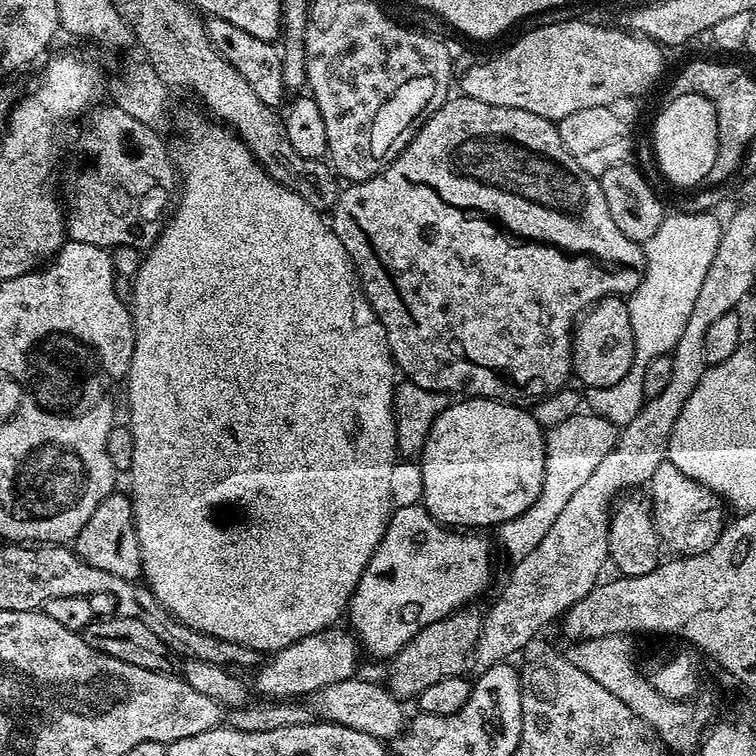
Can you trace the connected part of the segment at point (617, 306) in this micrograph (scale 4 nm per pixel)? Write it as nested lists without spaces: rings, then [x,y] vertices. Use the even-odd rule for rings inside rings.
[[[605,296],[579,317],[572,333],[572,371],[586,387],[607,390],[623,385],[635,357],[634,330],[623,299]]]

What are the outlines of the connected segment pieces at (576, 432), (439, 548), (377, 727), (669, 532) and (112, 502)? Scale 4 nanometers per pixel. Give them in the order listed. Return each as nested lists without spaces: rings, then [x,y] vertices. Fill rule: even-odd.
[[[584,415],[571,416],[564,422],[558,422],[558,426],[547,429],[542,440],[542,475],[538,498],[532,501],[529,508],[525,508],[521,516],[515,516],[510,522],[499,525],[500,544],[512,555],[513,561],[530,554],[538,542],[546,538],[550,526],[554,526],[566,502],[570,502],[573,494],[590,479],[590,474],[594,474],[602,458],[606,458],[606,454],[610,454],[616,444],[618,428],[609,417]]]
[[[423,503],[404,504],[395,509],[392,517],[388,520],[386,526],[386,534],[382,538],[382,542],[374,550],[374,554],[370,558],[370,562],[366,566],[366,570],[362,570],[362,578],[358,582],[355,592],[348,599],[348,611],[346,620],[349,620],[351,631],[354,633],[359,647],[364,648],[372,656],[377,656],[383,662],[391,661],[392,657],[398,654],[398,650],[402,650],[402,646],[406,646],[414,638],[414,634],[418,634],[418,630],[422,630],[426,626],[430,626],[430,622],[438,622],[442,618],[446,618],[451,612],[456,612],[459,608],[469,607],[476,599],[483,594],[488,588],[488,583],[492,580],[492,552],[488,549],[488,544],[484,540],[479,540],[479,535],[465,534],[460,530],[442,530],[441,525],[437,524],[434,517],[424,507]]]
[[[353,678],[338,682],[334,686],[322,686],[322,690],[313,692],[310,707],[321,721],[341,724],[350,730],[362,730],[381,742],[395,741],[406,727],[405,705],[397,700],[383,683],[375,684],[372,680]]]
[[[663,463],[654,470],[651,480],[646,485],[647,499],[650,501],[650,515],[656,532],[660,536],[661,545],[668,548],[669,553],[680,556],[693,556],[706,552],[719,538],[726,527],[724,520],[725,501],[706,488],[688,480],[676,466]]]
[[[120,490],[113,491],[90,514],[86,526],[76,535],[74,551],[90,566],[98,566],[98,570],[107,570],[109,574],[118,574],[127,580],[139,581],[144,563],[138,550],[138,534],[132,521],[132,501]]]

